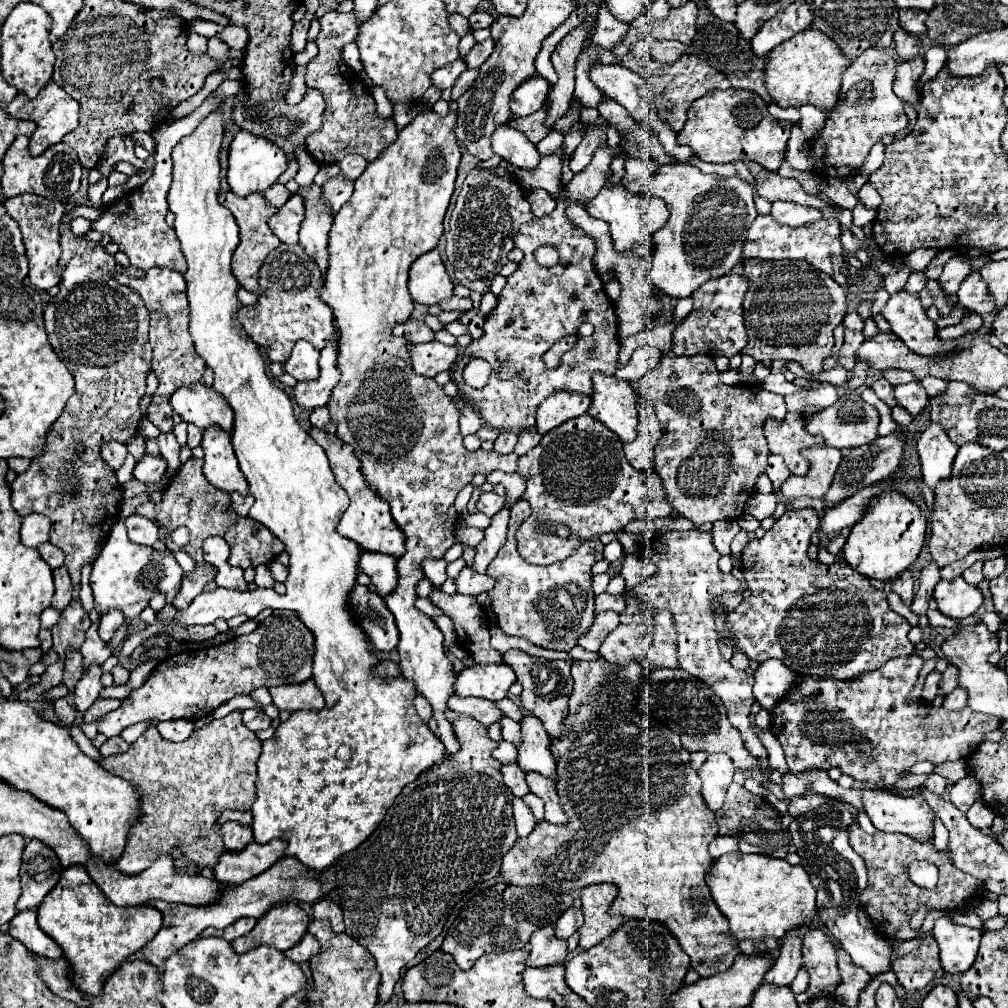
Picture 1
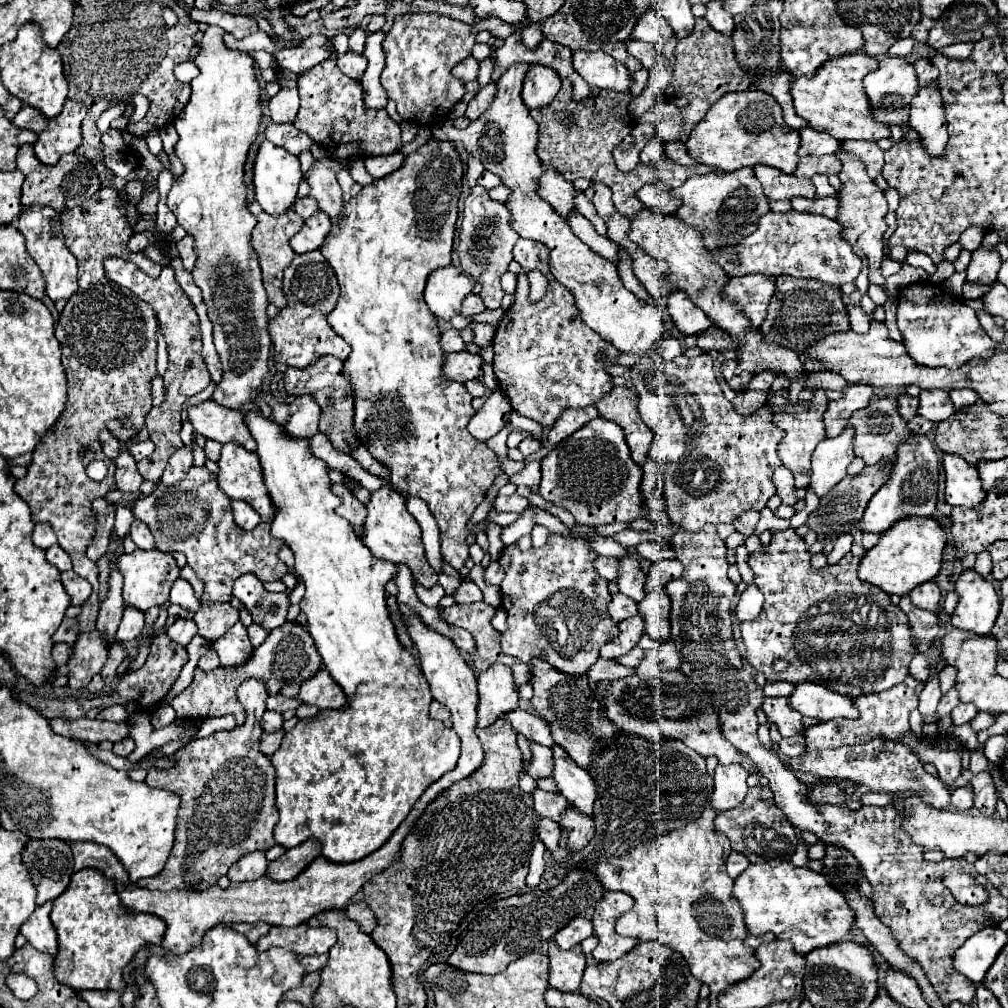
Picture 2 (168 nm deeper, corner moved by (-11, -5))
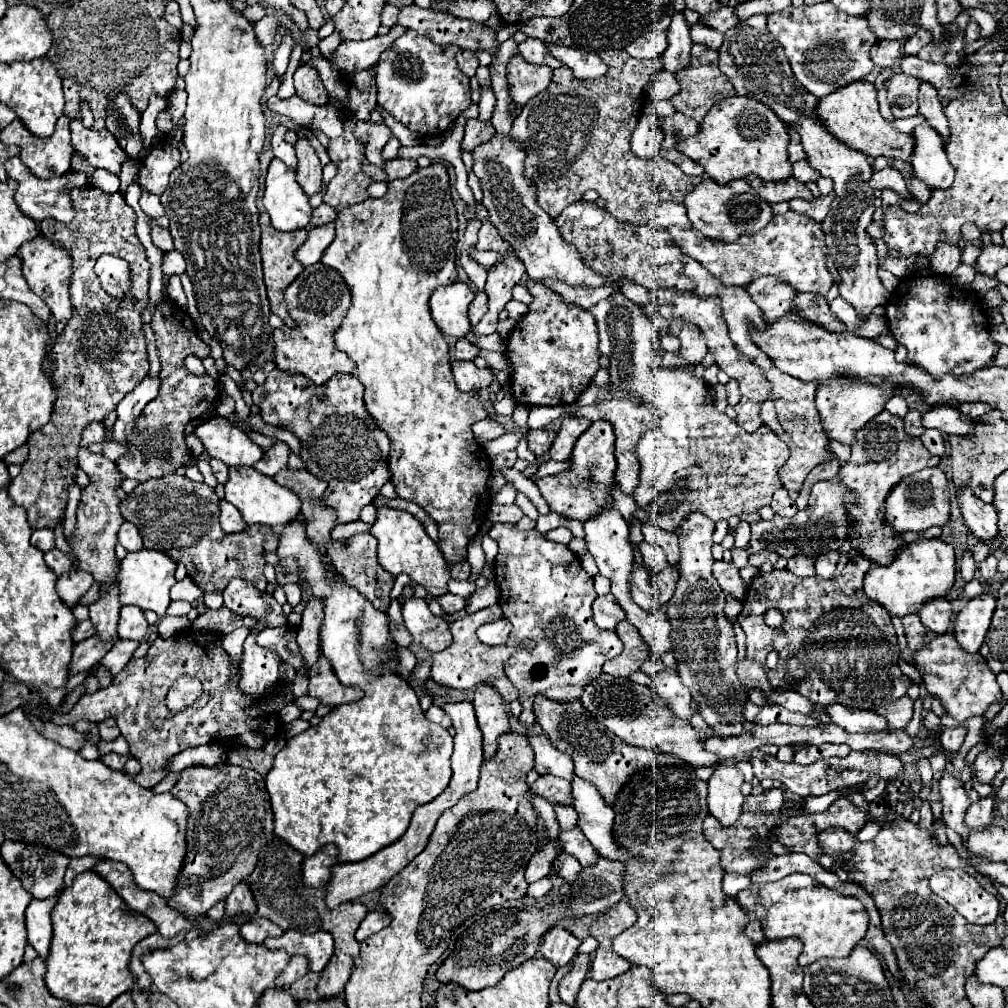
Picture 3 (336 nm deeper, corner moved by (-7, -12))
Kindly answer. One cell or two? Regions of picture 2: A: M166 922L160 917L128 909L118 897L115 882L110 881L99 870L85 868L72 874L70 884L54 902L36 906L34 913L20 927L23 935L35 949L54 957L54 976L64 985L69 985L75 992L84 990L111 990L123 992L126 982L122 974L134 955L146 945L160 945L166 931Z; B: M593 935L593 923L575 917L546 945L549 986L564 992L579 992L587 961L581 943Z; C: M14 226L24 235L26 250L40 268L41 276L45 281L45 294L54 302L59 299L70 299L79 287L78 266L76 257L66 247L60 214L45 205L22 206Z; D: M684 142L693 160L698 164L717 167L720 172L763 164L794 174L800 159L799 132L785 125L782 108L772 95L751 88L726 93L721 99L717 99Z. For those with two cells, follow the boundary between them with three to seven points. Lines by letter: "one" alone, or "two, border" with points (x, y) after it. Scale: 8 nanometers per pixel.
A: two, border (53, 902), (49, 918), (57, 934), (58, 948), (55, 958)
B: two, border (552, 940), (563, 949), (570, 948), (577, 943), (580, 944)
C: one
D: one

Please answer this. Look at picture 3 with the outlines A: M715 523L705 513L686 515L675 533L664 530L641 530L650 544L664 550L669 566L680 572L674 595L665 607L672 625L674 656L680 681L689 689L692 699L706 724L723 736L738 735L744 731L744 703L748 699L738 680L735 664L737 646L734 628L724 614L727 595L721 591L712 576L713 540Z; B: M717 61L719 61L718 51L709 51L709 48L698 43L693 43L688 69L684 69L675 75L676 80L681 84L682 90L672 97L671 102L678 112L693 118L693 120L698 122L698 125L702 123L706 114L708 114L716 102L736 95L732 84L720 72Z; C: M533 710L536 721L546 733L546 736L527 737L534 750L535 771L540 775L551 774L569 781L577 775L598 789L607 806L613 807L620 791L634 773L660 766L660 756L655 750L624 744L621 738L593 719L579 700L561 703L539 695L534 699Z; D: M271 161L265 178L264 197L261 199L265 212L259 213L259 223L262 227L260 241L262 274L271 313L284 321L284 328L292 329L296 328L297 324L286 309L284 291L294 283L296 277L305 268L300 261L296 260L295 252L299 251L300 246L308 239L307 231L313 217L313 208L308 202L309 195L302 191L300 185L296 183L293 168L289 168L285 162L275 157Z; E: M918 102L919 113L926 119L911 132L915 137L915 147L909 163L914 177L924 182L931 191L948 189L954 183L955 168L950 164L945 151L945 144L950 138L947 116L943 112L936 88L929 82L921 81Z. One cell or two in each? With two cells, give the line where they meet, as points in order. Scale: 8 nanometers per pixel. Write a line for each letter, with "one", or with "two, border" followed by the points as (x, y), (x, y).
A: two, border (675, 533), (678, 538), (680, 559), (674, 566)
B: one
C: two, border (546, 735), (549, 741), (572, 761), (575, 774)
D: two, border (266, 210), (271, 225), (281, 231), (293, 231), (300, 228), (307, 230)
E: two, border (924, 121), (940, 137), (944, 145)

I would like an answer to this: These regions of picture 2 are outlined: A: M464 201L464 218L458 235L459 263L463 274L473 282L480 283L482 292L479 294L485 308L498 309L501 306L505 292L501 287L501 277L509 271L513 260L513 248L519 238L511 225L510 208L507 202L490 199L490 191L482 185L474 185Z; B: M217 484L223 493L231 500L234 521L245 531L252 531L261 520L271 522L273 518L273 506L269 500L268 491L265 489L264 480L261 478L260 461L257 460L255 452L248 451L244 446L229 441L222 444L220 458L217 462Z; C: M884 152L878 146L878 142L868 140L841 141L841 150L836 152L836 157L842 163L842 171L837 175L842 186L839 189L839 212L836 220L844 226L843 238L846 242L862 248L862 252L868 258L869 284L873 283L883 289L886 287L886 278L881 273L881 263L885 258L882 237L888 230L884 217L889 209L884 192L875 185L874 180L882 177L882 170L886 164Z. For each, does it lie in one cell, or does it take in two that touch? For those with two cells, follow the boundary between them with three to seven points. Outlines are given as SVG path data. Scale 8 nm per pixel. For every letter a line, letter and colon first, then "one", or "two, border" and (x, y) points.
A: one
B: two, border (231, 500), (241, 499), (247, 502), (260, 515), (261, 519)
C: two, border (841, 150), (855, 156), (873, 180)

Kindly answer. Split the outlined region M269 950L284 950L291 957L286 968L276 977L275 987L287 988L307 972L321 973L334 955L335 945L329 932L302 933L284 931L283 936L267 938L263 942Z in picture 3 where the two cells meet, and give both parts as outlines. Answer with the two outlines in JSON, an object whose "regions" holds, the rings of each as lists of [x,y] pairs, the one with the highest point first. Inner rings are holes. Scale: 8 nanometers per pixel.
{"regions":[[[[297,930],[284,931],[283,936],[267,938],[263,942],[269,950],[284,950],[290,957],[299,955],[308,960],[308,970],[321,973],[334,955],[335,945],[329,932],[302,933]]],[[[292,956],[284,971],[276,977],[275,987],[287,988],[309,972],[308,960],[304,956]]]]}

